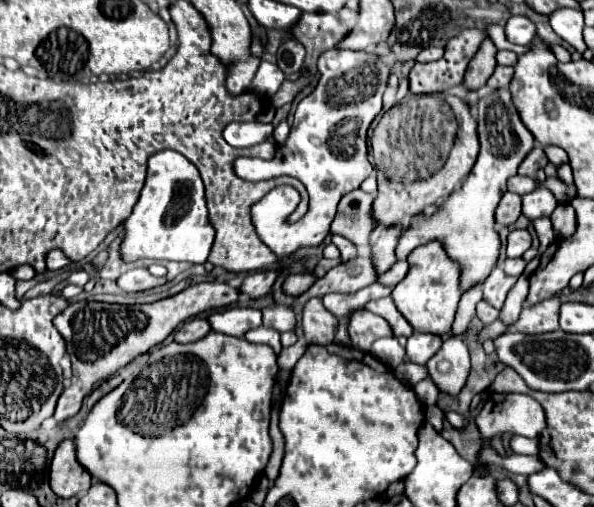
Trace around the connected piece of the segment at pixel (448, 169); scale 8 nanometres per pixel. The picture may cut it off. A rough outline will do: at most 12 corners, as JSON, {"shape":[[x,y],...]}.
{"shape":[[445,95],[459,131],[445,165],[429,179],[393,183],[379,173],[373,217],[411,221],[469,175],[479,155],[471,107]]}

